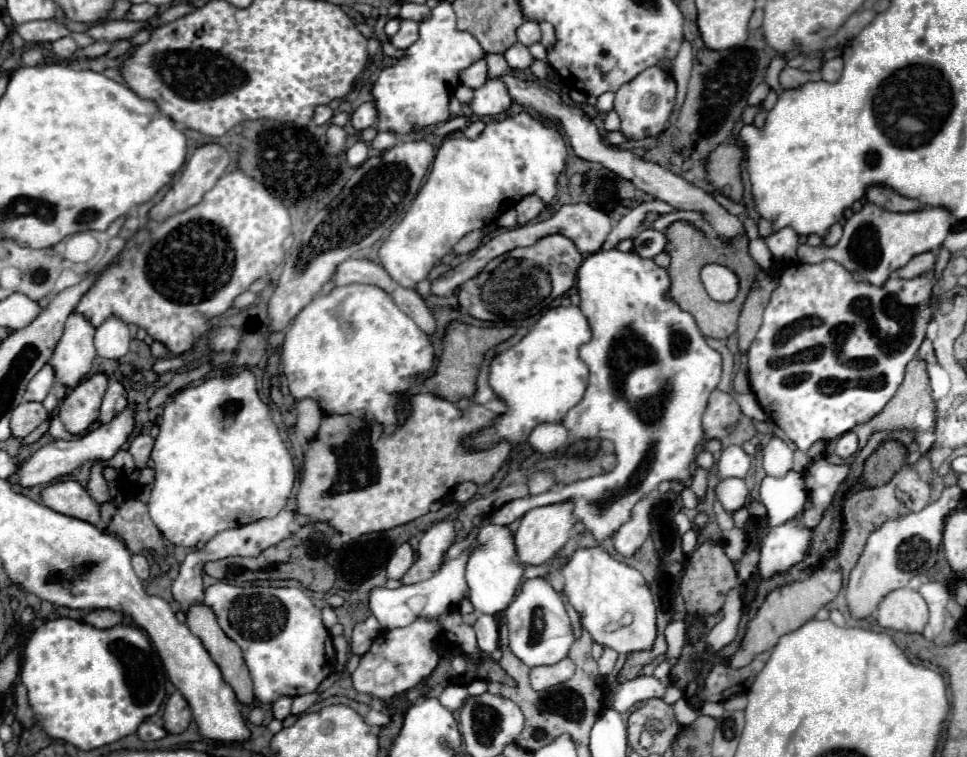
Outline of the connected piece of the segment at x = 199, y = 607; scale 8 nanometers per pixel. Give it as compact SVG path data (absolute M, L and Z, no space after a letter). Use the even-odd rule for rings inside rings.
M194 604L194 606L190 606L190 608L188 608L186 616L188 616L186 624L188 624L190 632L202 640L204 648L210 652L210 656L214 658L214 662L216 662L216 664L218 664L218 668L222 670L224 680L226 680L226 682L234 688L238 702L242 702L242 704L252 704L252 702L254 702L252 678L250 678L250 672L248 672L246 662L244 662L244 658L242 658L242 650L240 650L240 646L238 646L234 640L226 638L226 634L224 634L224 632L222 632L222 628L218 626L218 622L216 622L214 612L210 610L210 606L206 606L206 604Z

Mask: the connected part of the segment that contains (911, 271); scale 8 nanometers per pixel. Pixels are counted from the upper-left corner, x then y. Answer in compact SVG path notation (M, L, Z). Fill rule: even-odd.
M932 252L918 254L906 266L896 270L896 276L900 276L900 278L918 278L918 276L930 272L934 268L934 262L936 262L936 256Z

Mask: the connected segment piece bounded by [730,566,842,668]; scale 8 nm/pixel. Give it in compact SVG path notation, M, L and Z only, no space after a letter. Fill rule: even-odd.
M822 566L822 568L814 570L808 580L786 584L782 588L772 590L768 594L768 598L764 600L764 604L760 606L754 620L748 622L746 636L744 636L738 652L730 658L730 668L748 666L754 660L754 656L758 656L758 654L762 654L766 650L772 650L782 634L794 632L794 630L798 630L798 626L802 626L810 618L814 618L816 612L822 606L826 606L828 602L832 602L838 596L840 588L842 588L842 572L840 570L828 570L828 568Z

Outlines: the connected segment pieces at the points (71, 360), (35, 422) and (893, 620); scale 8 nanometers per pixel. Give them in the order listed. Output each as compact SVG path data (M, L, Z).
M72 312L66 320L66 330L54 350L52 368L56 378L68 388L74 388L92 368L96 358L94 348L94 332L96 328L86 322L84 314Z
M22 402L14 408L10 428L16 438L28 436L34 428L38 428L48 418L46 408L40 402Z
M910 588L890 592L878 606L878 624L888 630L922 634L928 622L928 606L924 598Z

